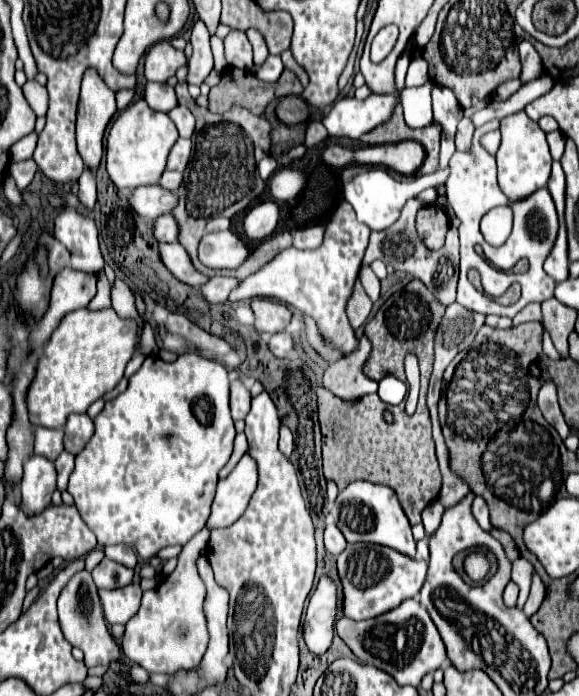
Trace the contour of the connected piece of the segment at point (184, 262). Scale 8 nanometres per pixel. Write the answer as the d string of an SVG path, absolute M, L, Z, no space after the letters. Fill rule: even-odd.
M173 242L173 244L159 244L159 256L161 256L161 262L165 264L165 268L183 284L187 286L199 286L199 284L205 284L209 278L199 274L191 260L189 260L189 254L185 252L185 248L181 248L181 244Z

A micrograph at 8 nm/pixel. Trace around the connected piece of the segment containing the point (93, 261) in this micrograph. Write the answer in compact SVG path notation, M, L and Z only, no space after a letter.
M65 206L55 218L55 236L69 248L73 270L95 274L103 268L97 226L91 216L83 216L73 206Z

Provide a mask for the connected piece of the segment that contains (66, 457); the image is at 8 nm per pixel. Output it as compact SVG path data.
M61 452L59 454L59 458L55 460L55 470L57 470L57 488L59 490L65 490L67 488L67 478L69 478L69 474L73 472L73 454L69 454L69 452Z

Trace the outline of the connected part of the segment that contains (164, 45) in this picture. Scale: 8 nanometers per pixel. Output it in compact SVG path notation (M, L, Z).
M159 42L145 54L145 78L153 82L165 82L175 76L179 66L185 66L187 58L183 50L175 50L169 42Z

